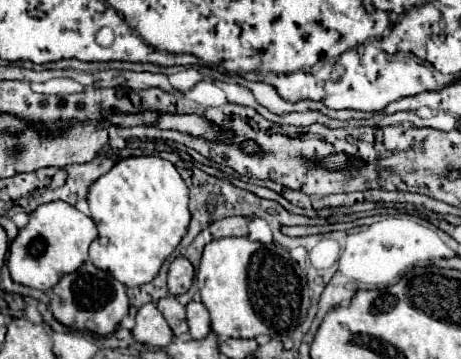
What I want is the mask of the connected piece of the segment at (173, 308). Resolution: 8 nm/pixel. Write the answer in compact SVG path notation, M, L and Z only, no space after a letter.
M163 297L163 299L159 299L157 301L157 309L163 313L163 317L167 319L169 327L173 329L173 333L177 337L189 331L187 319L185 319L185 307L175 297Z

